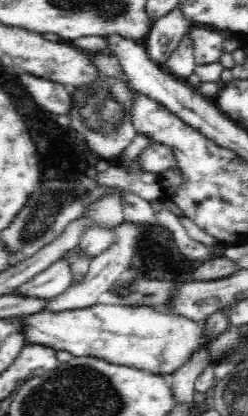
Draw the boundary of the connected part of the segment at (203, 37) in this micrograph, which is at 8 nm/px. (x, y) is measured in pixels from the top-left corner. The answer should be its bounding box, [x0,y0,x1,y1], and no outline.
[187,25,227,65]

